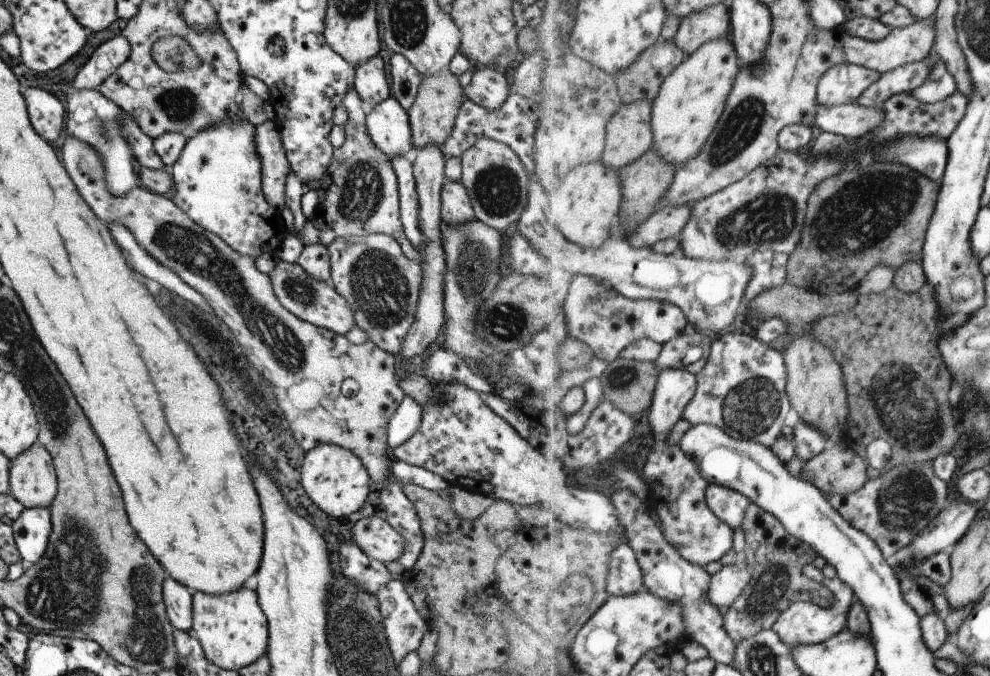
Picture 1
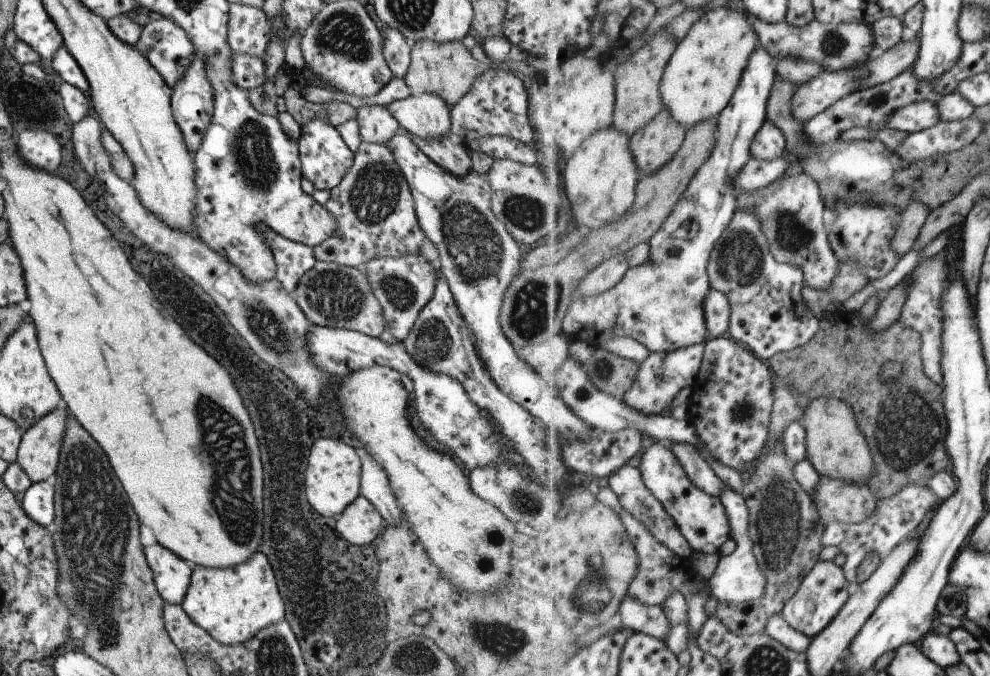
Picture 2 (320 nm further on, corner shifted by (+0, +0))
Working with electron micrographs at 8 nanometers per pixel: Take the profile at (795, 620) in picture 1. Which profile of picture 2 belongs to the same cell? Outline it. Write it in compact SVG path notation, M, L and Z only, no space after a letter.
M820 561L807 576L799 593L795 594L795 598L791 598L791 601L787 602L782 616L794 630L805 634L812 641L842 613L843 606L850 601L853 591L843 567L839 567L835 562Z

